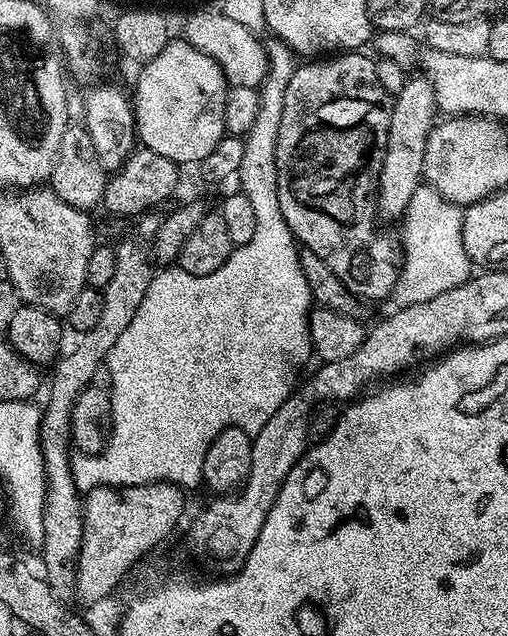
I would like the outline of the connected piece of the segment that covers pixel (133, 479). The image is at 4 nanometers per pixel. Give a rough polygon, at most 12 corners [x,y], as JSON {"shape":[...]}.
{"shape":[[286,78],[236,181],[252,239],[155,272],[104,362],[79,491],[201,486],[291,397],[312,298],[280,211]]}

